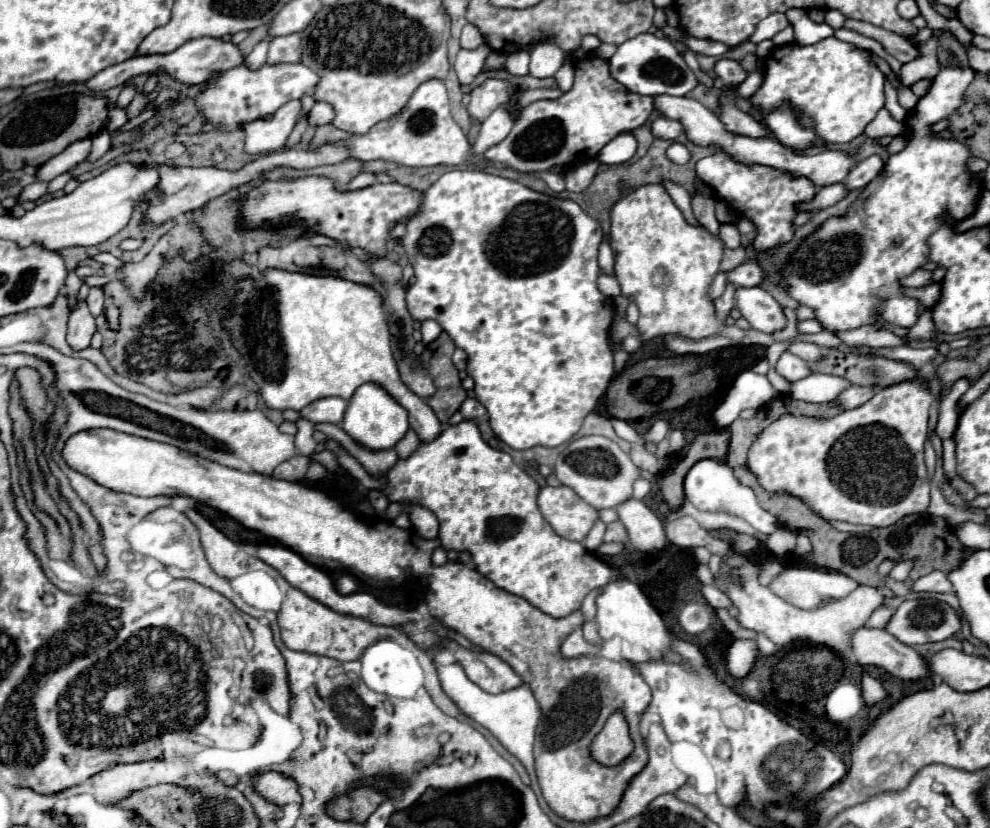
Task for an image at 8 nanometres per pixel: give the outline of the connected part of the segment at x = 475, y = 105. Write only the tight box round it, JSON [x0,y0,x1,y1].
[468,80,514,122]

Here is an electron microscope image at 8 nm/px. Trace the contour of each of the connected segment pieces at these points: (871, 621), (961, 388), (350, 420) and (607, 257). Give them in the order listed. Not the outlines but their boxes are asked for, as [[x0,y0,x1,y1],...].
[[866,606,892,628],[936,380,970,440],[342,384,408,452],[598,240,614,276]]

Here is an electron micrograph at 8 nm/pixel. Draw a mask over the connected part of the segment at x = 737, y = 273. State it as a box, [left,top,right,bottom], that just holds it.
[728,262,762,288]

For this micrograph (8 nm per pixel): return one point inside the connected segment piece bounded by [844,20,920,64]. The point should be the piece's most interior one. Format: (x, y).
(903, 51)

